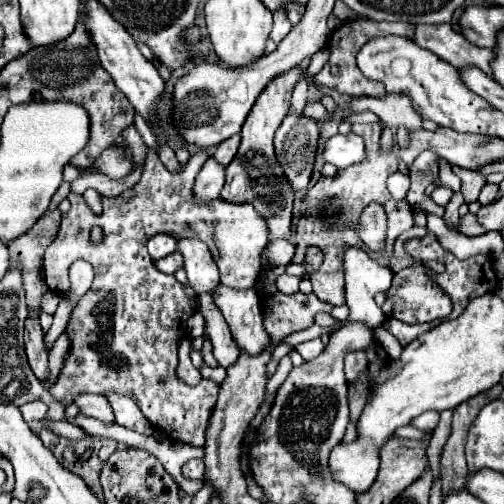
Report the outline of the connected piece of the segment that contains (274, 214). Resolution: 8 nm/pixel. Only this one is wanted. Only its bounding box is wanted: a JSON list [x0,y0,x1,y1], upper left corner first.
[221,68,301,242]

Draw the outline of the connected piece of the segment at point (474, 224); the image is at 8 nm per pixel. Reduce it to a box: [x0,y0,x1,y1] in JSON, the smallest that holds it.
[457,214,483,236]

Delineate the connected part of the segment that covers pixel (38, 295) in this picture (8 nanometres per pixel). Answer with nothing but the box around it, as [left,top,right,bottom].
[7,210,61,318]

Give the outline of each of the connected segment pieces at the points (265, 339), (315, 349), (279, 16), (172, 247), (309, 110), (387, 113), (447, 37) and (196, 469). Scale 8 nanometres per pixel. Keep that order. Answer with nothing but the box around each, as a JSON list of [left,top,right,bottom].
[[213,284,269,356],[295,338,325,360],[271,8,291,44],[147,234,177,260],[303,102,331,120],[351,92,421,130],[413,24,495,78],[183,460,205,480]]

